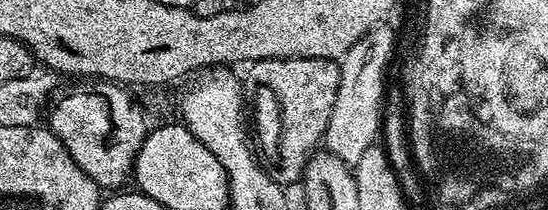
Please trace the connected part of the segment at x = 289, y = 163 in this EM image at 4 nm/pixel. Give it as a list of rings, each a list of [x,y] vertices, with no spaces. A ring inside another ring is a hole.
[[[292,56],[286,60],[256,61],[257,84],[248,85],[247,100],[251,105],[251,116],[257,119],[257,128],[261,131],[259,159],[265,172],[274,182],[286,186],[298,183],[305,172],[305,166],[311,156],[318,151],[324,141],[327,122],[331,122],[331,110],[335,110],[335,94],[341,85],[341,66],[335,60],[316,60]]]

